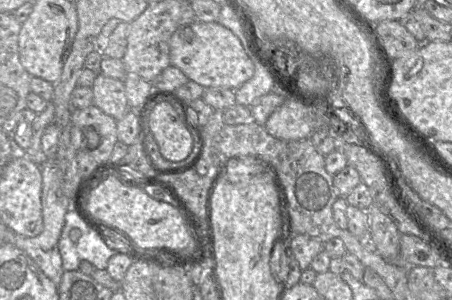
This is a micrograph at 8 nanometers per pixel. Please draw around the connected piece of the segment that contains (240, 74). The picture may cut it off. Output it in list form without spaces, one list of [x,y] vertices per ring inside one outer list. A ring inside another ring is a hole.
[[[196,21],[178,28],[169,40],[169,49],[171,65],[205,88],[236,90],[250,80],[255,72],[254,64],[239,38],[218,22]]]

